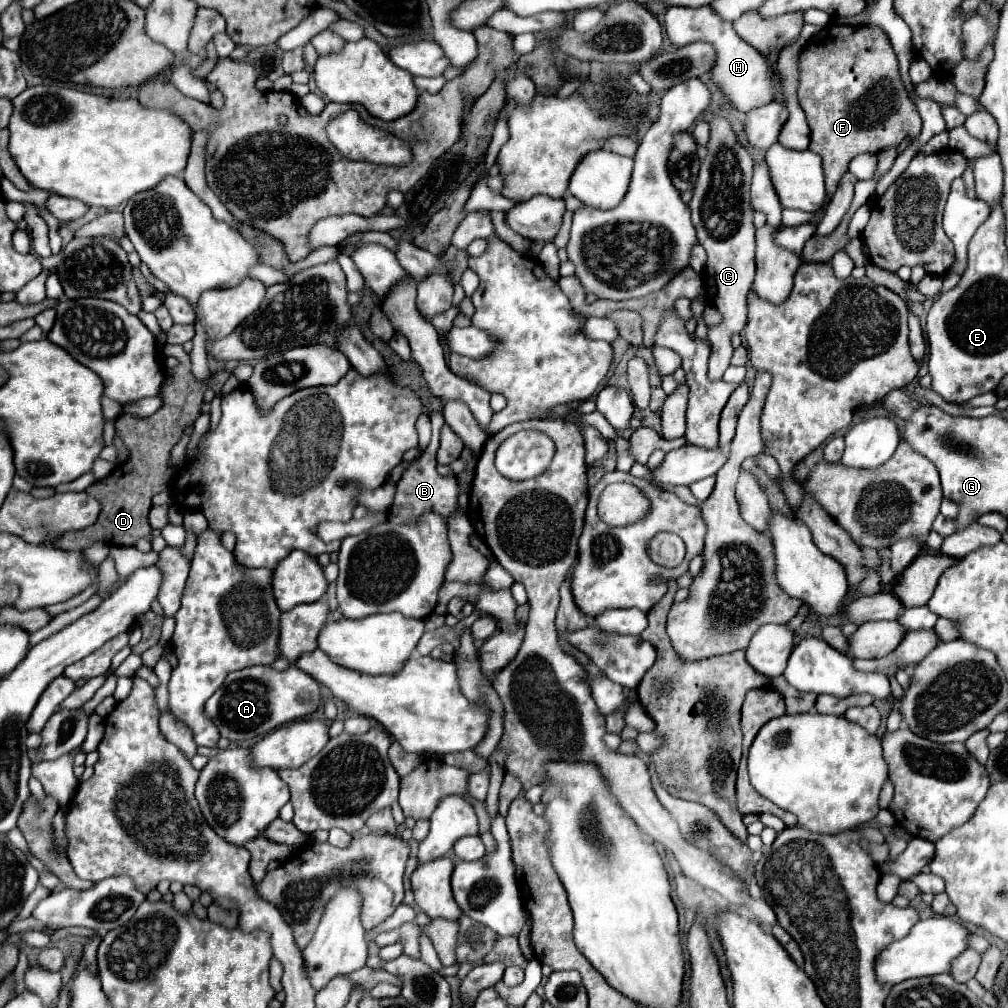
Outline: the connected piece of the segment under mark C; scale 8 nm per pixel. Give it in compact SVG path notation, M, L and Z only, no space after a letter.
M714 114L710 120L710 140L706 144L706 158L702 160L700 176L696 180L694 196L690 200L692 222L698 230L698 240L708 254L704 280L706 292L710 292L712 304L720 310L722 322L708 330L708 340L712 344L712 356L708 364L708 376L718 380L724 370L730 366L732 344L730 338L740 334L746 324L746 294L754 282L754 222L752 222L752 204L750 204L750 180L752 180L752 156L738 142L738 136L732 128L732 122L720 114Z

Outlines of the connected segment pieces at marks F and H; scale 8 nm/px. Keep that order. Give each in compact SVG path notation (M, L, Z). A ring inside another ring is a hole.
M828 24L824 26L816 36L812 36L808 40L808 44L804 46L800 58L798 58L798 70L800 70L800 78L798 78L798 102L806 114L806 120L808 120L808 126L812 130L810 134L810 150L820 154L822 156L822 162L824 162L824 176L826 176L826 188L828 188L828 194L832 196L840 178L842 178L842 172L848 170L848 164L854 156L858 154L864 154L864 152L880 152L888 146L898 146L906 136L910 136L912 140L918 136L920 132L920 116L918 116L918 108L914 104L914 100L910 100L904 84L902 84L902 78L898 78L898 58L894 54L894 48L890 44L890 38L888 34L880 28L880 26L840 26L840 24Z
M670 6L664 16L666 36L674 46L686 46L690 42L710 42L716 48L718 60L712 68L712 80L720 86L720 90L732 100L734 108L740 112L750 112L758 106L772 102L772 78L768 70L766 58L746 44L740 36L736 36L730 22L724 22L710 6L700 8L684 8L684 6Z

